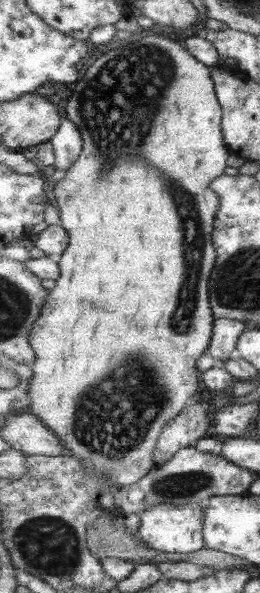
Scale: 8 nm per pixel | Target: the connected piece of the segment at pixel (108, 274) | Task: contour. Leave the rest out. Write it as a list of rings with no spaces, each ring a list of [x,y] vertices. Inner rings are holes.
[[[145,36],[122,48],[112,49],[112,52],[108,51],[108,54],[104,53],[97,59],[94,66],[87,70],[86,78],[76,84],[76,92],[65,108],[84,134],[84,150],[63,179],[50,188],[53,201],[61,213],[61,226],[70,233],[71,242],[59,258],[61,275],[56,281],[57,286],[50,291],[40,319],[31,331],[30,342],[36,349],[36,362],[32,366],[34,376],[30,378],[32,404],[29,412],[34,413],[38,420],[64,441],[72,456],[82,458],[88,466],[86,469],[110,476],[119,488],[140,481],[156,467],[153,455],[164,427],[187,408],[186,402],[198,392],[202,372],[198,367],[199,360],[208,352],[217,320],[211,307],[209,282],[210,274],[219,260],[212,234],[221,199],[211,184],[226,174],[232,151],[224,141],[223,110],[215,90],[213,69],[200,62],[187,49],[182,38]]]

